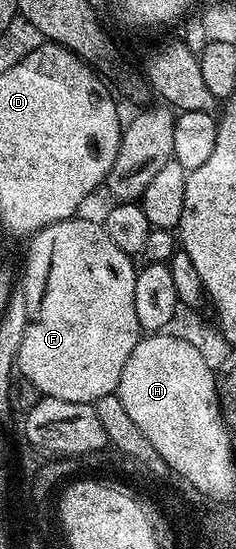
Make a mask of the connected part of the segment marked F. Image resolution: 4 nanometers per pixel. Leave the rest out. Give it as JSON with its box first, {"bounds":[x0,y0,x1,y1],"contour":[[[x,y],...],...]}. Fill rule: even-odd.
{"bounds":[16,217,140,405],"contour":[[[75,217],[73,219],[49,223],[48,226],[42,228],[40,234],[37,236],[36,243],[45,248],[52,249],[54,256],[52,256],[47,287],[36,303],[36,314],[29,320],[29,323],[24,329],[23,340],[20,341],[16,367],[20,372],[21,378],[32,381],[32,385],[36,385],[36,389],[43,396],[51,399],[59,399],[60,401],[68,401],[69,403],[88,403],[94,405],[97,404],[100,397],[108,397],[117,392],[120,373],[124,373],[124,365],[127,363],[128,357],[132,357],[132,349],[136,349],[139,341],[140,328],[136,321],[136,277],[138,273],[135,260],[131,256],[123,253],[112,242],[112,237],[108,237],[105,226],[101,222],[93,223],[90,219],[82,218]]]}

